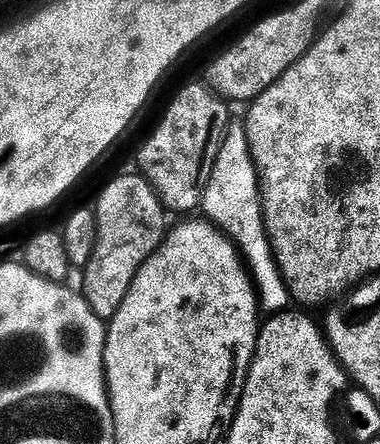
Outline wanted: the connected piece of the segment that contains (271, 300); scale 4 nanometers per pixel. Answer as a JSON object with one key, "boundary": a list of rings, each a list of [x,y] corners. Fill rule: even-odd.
{"boundary":[[[246,126],[234,129],[234,133],[226,133],[226,136],[222,138],[222,146],[216,155],[216,163],[212,167],[212,175],[202,193],[200,209],[201,212],[206,212],[207,214],[203,214],[237,245],[238,252],[242,254],[242,260],[254,282],[256,295],[264,295],[264,299],[258,299],[259,306],[264,309],[280,307],[280,299],[289,306],[292,294],[287,289],[286,283],[280,283],[280,279],[272,277],[274,262],[272,247],[264,249],[266,225],[260,225],[262,194],[258,191],[258,169],[254,165],[248,147]]]}

